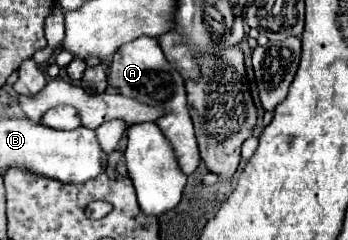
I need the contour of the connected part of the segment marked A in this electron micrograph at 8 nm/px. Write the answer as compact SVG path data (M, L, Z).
M137 37L133 41L125 43L111 59L107 81L109 81L109 87L117 89L117 93L121 93L121 95L133 97L145 105L163 109L163 115L155 123L159 125L159 129L167 137L167 141L171 143L181 171L185 175L191 175L199 165L199 149L197 149L197 141L193 135L193 121L191 121L191 115L187 109L187 101L183 103L183 97L185 97L183 79L167 63L167 59L159 47L159 41L153 37Z

